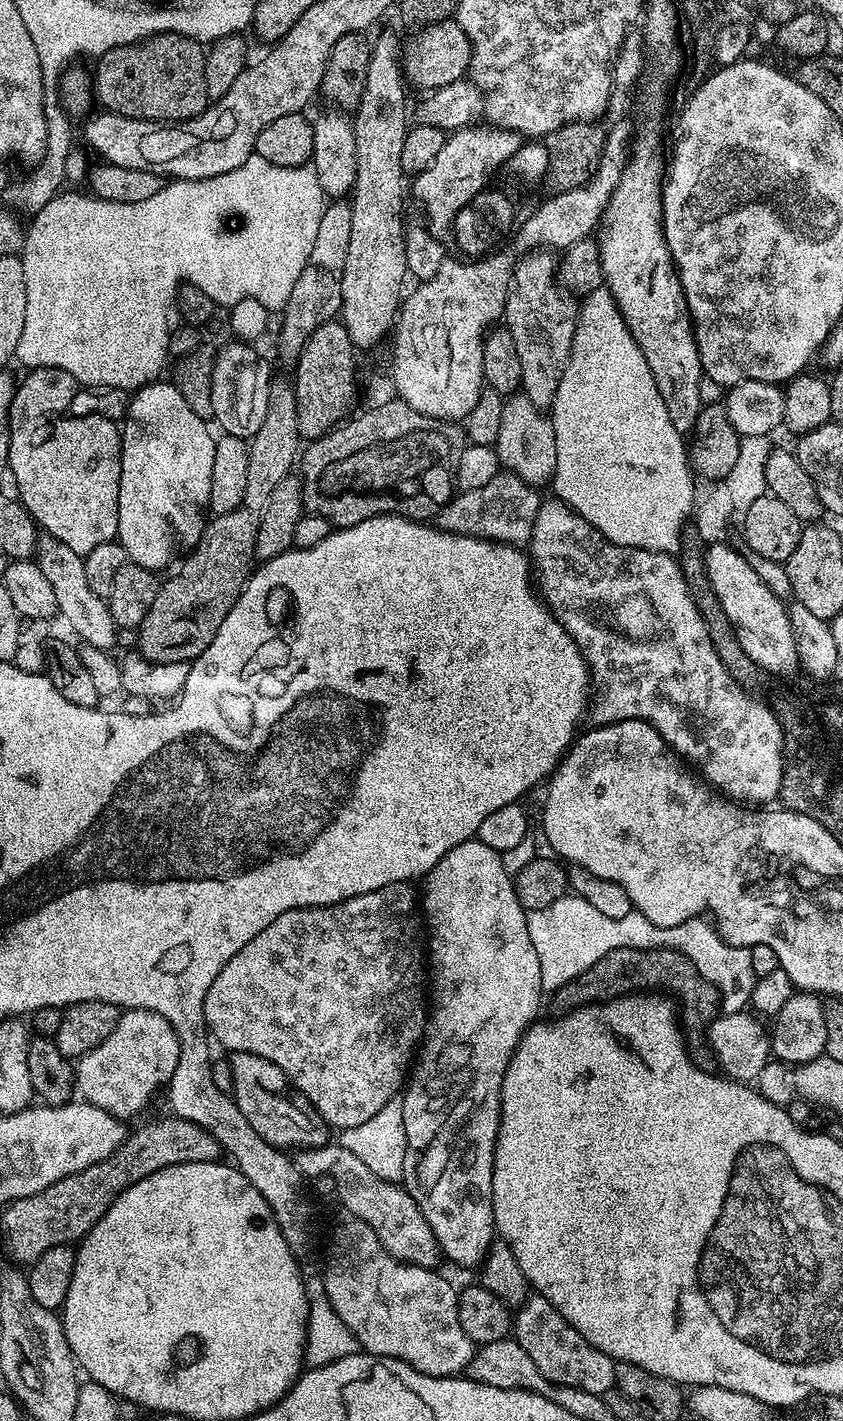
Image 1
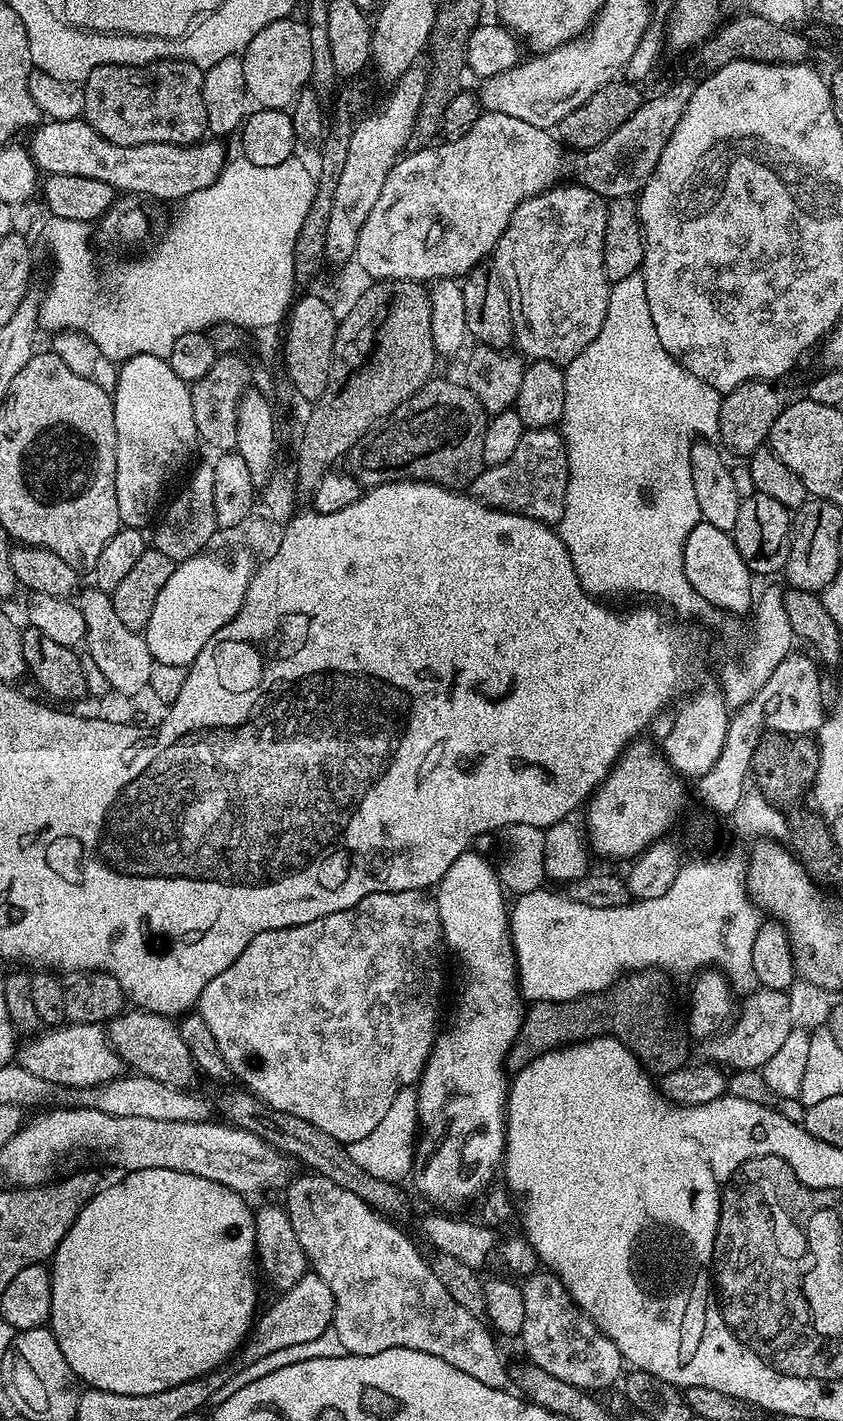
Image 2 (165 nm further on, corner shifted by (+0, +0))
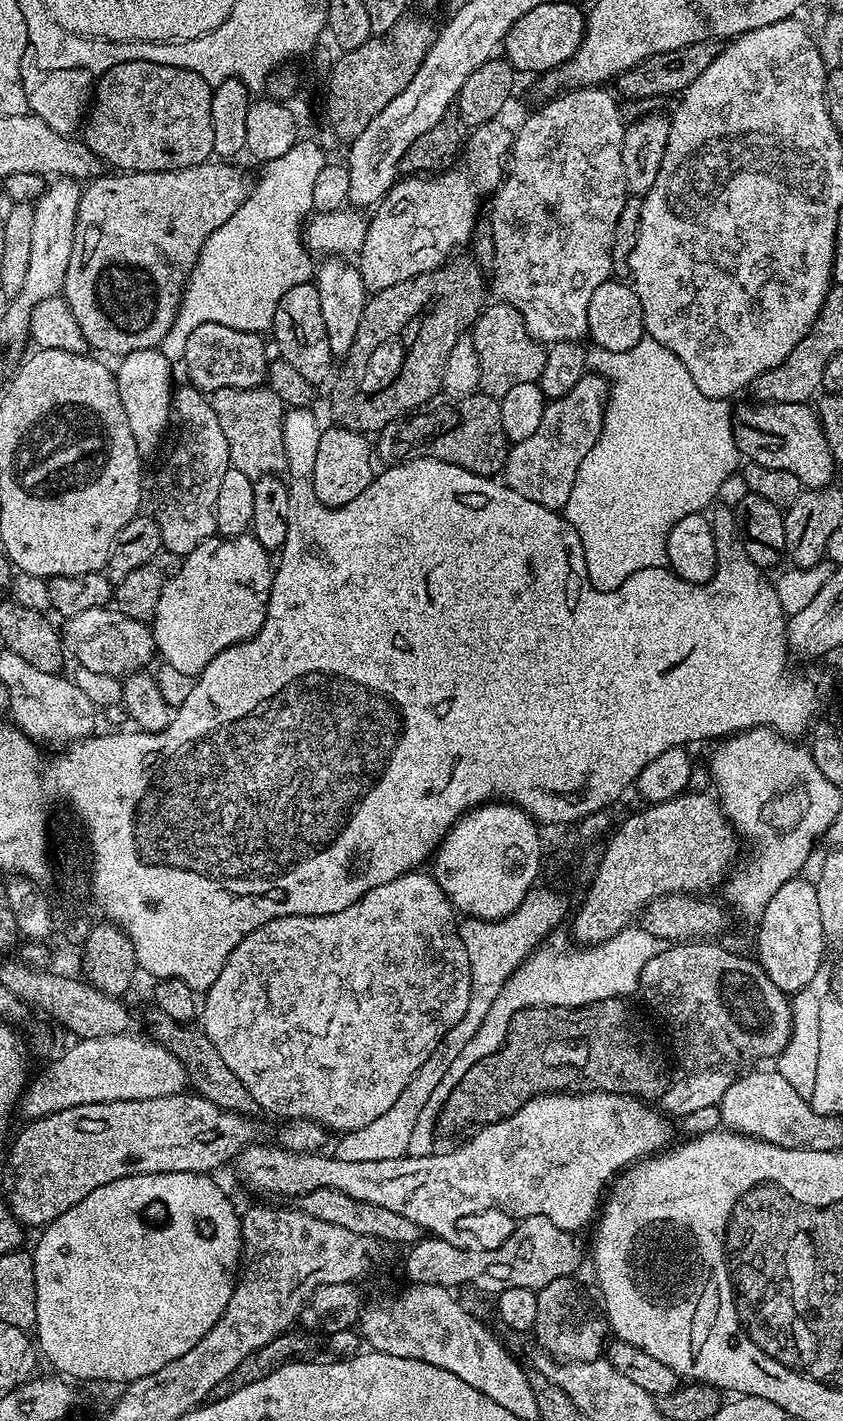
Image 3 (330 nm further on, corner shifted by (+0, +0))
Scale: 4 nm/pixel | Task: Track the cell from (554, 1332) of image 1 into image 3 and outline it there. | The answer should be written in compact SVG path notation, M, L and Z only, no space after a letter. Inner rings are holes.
M572 1276L554 1278L536 1292L538 1298L538 1318L534 1337L543 1351L557 1362L590 1362L605 1355L610 1340L610 1329L605 1317L588 1305L584 1292L575 1284Z

